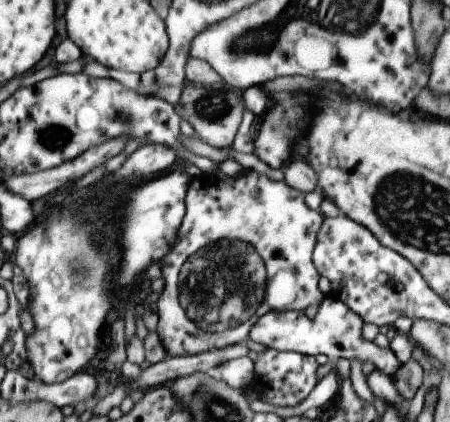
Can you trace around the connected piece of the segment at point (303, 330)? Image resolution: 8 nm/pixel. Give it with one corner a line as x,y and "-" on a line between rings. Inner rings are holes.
325,295
317,312
308,319
303,311
267,311
249,329
247,337
266,348
281,352
296,352
305,356
326,355
332,365
337,359
357,360
392,377
399,367
399,361
388,346
378,347
373,341
362,338
363,321
344,303
331,295

